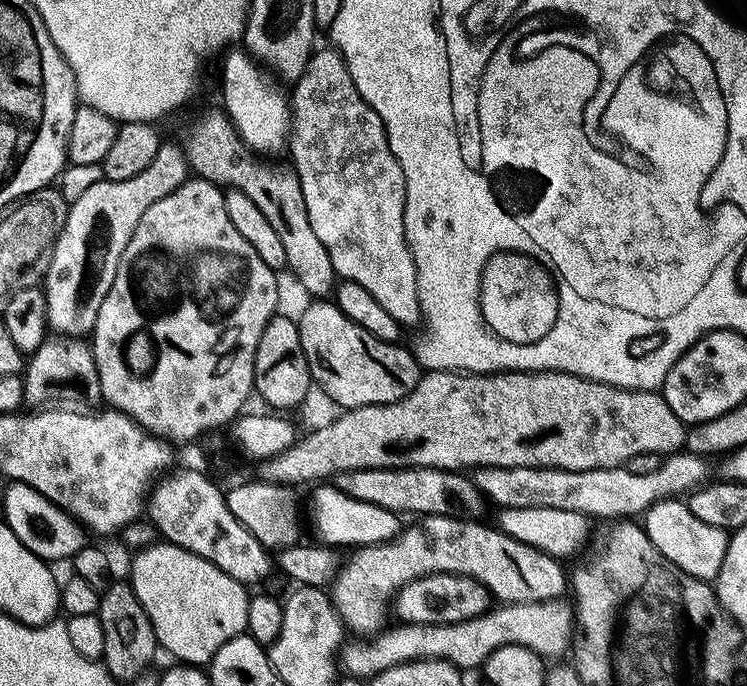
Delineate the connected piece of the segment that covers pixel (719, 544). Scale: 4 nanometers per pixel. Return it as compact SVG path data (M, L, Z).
M667 499L651 507L642 516L642 527L658 550L674 562L675 566L680 566L686 574L712 582L722 570L729 533L718 526L706 526L706 522L694 518L683 499Z

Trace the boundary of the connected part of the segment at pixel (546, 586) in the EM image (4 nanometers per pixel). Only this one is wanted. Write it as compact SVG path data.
M426 516L423 517L421 528L412 528L401 531L395 540L387 544L370 544L355 549L352 557L348 556L343 561L340 573L330 583L330 599L333 608L340 616L340 622L349 633L359 634L368 638L373 634L385 631L390 620L390 601L399 592L402 586L406 586L412 580L423 576L431 576L433 572L449 572L452 576L469 576L479 584L485 584L489 593L496 596L497 601L511 602L513 604L525 604L526 602L538 602L539 600L554 600L565 595L566 572L560 569L561 561L553 556L548 556L538 549L516 541L515 538L506 535L496 526L487 528L484 522L475 519L456 519L453 516Z

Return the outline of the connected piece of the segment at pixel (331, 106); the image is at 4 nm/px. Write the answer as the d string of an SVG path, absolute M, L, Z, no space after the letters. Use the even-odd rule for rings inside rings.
M335 47L313 51L308 60L306 70L300 74L299 80L295 81L293 92L290 92L290 135L286 141L287 151L292 151L292 164L294 175L300 179L302 186L302 198L306 198L306 214L310 218L310 226L314 226L314 234L318 234L318 242L326 248L326 254L330 254L333 273L345 280L358 282L362 290L370 290L374 298L378 298L380 305L385 308L401 325L421 323L420 303L416 301L416 267L412 261L412 251L404 237L404 207L406 206L406 182L402 174L402 166L398 158L394 158L394 150L390 150L388 135L384 129L382 118L366 102L354 82L348 63L340 55Z

